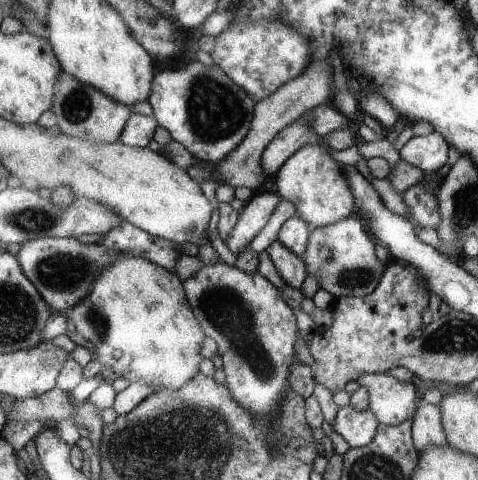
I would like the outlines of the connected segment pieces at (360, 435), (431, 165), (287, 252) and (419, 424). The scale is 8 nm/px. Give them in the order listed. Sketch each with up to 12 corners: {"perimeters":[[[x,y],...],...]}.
{"perimeters":[[[369,408],[339,409],[331,427],[354,448],[376,436]],[[438,131],[412,137],[401,160],[436,174],[448,162]],[[274,240],[265,250],[286,285],[308,280],[302,257]],[[422,402],[412,416],[418,454],[447,438],[438,405]]]}

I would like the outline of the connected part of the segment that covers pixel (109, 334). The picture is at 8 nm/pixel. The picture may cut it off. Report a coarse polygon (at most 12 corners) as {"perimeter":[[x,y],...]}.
{"perimeter":[[119,254],[70,312],[106,382],[178,390],[205,331],[172,271]]}

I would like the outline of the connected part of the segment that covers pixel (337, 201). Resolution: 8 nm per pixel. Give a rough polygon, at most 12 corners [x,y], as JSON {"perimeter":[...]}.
{"perimeter":[[323,145],[291,154],[274,177],[311,228],[352,214],[353,191]]}

